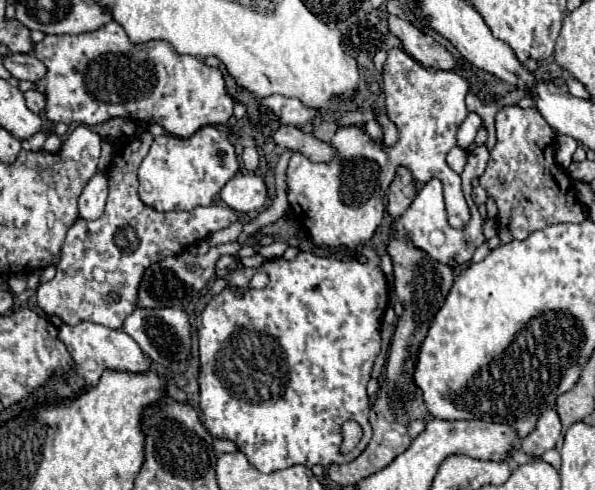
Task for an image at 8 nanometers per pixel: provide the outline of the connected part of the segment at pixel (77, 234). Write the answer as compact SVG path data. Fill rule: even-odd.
M144 131L122 143L114 155L114 165L108 175L110 193L104 215L94 221L76 219L68 229L56 277L38 287L38 305L44 313L58 315L70 325L90 321L110 329L122 329L126 315L136 309L134 299L138 295L138 279L142 279L142 271L150 267L150 263L178 255L194 243L206 239L210 233L238 221L238 213L222 205L196 207L182 213L160 213L146 207L138 199L136 173L138 163L146 157L152 139L154 137Z

